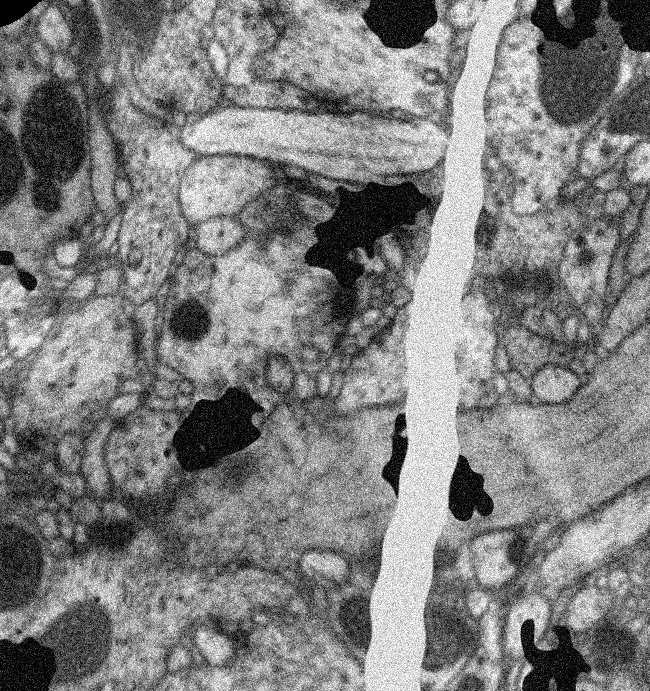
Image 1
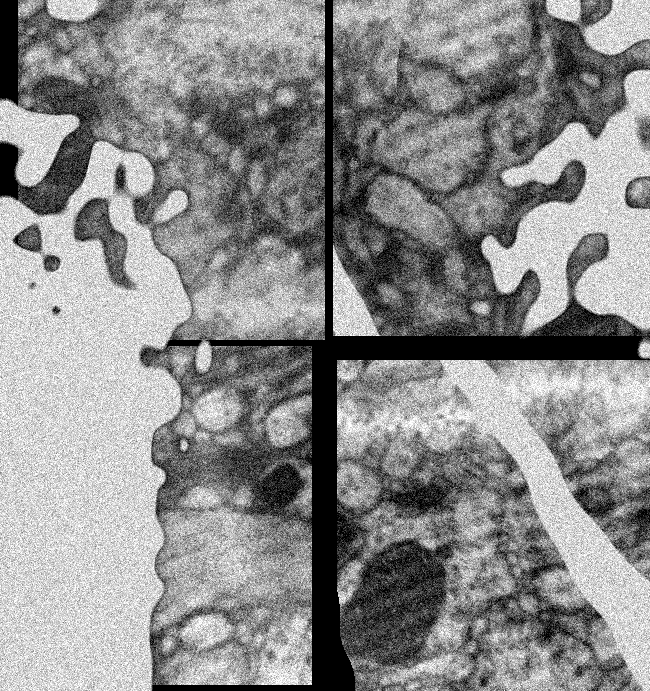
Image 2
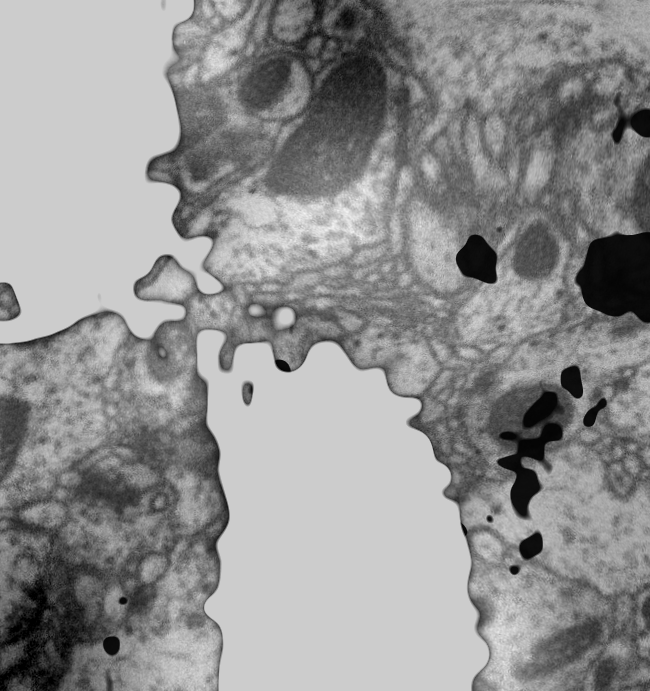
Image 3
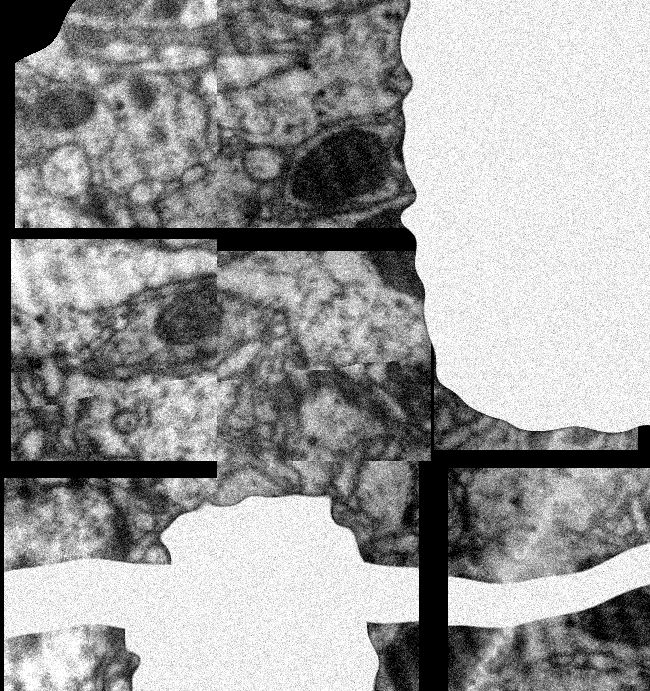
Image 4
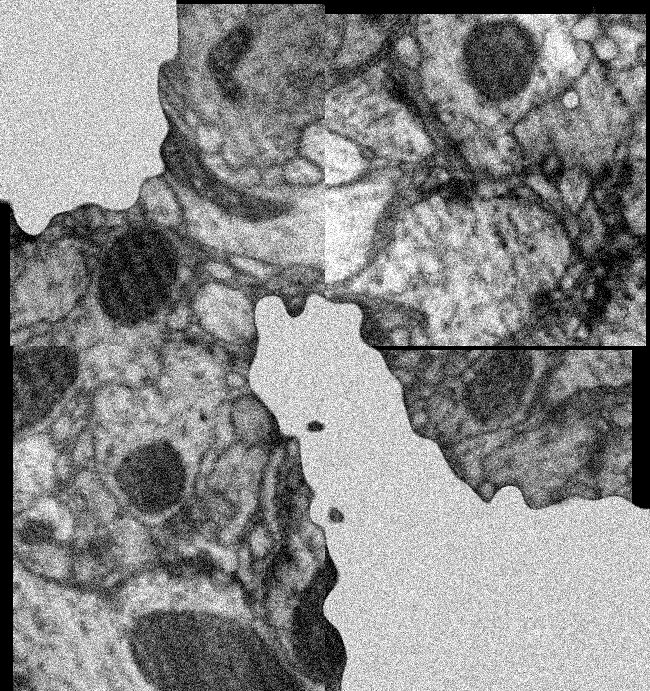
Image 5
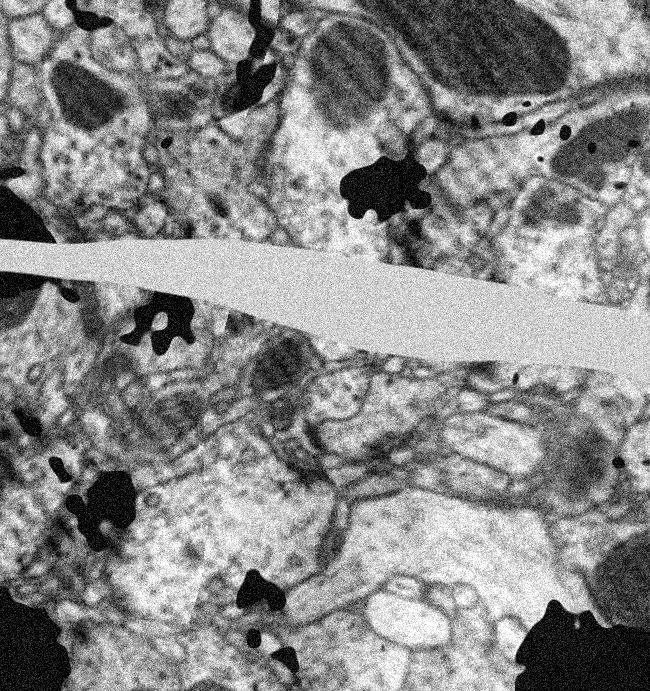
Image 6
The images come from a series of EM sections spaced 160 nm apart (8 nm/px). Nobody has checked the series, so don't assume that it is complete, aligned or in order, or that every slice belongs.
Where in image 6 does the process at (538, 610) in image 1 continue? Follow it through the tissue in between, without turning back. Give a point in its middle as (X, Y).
(239, 38)

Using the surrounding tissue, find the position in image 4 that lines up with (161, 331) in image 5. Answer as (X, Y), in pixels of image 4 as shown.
(483, 561)

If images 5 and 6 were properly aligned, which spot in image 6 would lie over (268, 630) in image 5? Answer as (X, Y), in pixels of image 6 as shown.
(423, 76)

